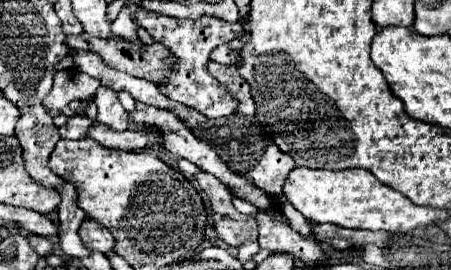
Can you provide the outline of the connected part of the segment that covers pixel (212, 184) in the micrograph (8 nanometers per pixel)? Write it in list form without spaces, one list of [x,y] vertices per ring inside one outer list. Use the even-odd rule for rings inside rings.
[[[196,173],[194,175],[202,191],[208,193],[208,199],[214,209],[214,227],[222,241],[226,241],[232,247],[240,247],[246,241],[258,239],[258,221],[252,215],[242,215],[232,205],[232,195],[228,193],[218,179],[210,173]]]

